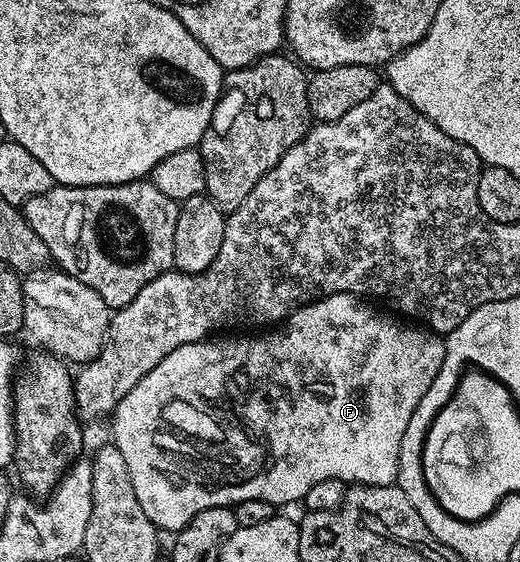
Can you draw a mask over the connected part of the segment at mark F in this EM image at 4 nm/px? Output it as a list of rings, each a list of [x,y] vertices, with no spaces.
[[[329,293],[317,301],[299,306],[278,327],[260,332],[263,333],[260,337],[223,335],[220,336],[223,337],[220,341],[204,339],[182,345],[165,355],[165,359],[161,359],[161,363],[157,363],[157,367],[153,367],[153,371],[149,371],[149,375],[145,375],[141,383],[137,383],[137,387],[133,387],[133,391],[123,396],[110,418],[111,433],[115,436],[112,437],[113,444],[125,458],[125,467],[129,467],[129,479],[133,479],[133,491],[137,491],[137,503],[141,503],[141,511],[149,515],[156,529],[164,534],[175,535],[199,511],[213,507],[233,507],[245,499],[261,499],[276,507],[287,505],[290,501],[299,503],[309,487],[322,483],[324,479],[337,479],[352,486],[396,484],[401,435],[405,435],[405,427],[409,427],[409,419],[413,419],[417,403],[425,399],[425,391],[433,387],[433,379],[437,379],[441,371],[447,342],[440,334],[433,333],[426,327],[416,327],[390,312],[378,313],[374,307],[376,308],[374,304],[354,293]]]

